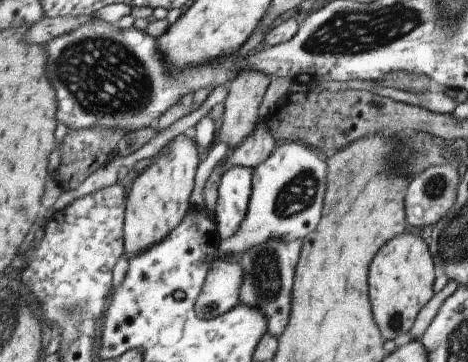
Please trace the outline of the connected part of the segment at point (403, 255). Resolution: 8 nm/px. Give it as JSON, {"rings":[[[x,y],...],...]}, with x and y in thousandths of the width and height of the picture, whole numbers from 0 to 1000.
{"rings":[[[863,644],[829,663],[799,702],[786,749],[786,826],[791,859],[821,942],[868,920],[889,867],[925,818],[927,735],[904,663]]]}

